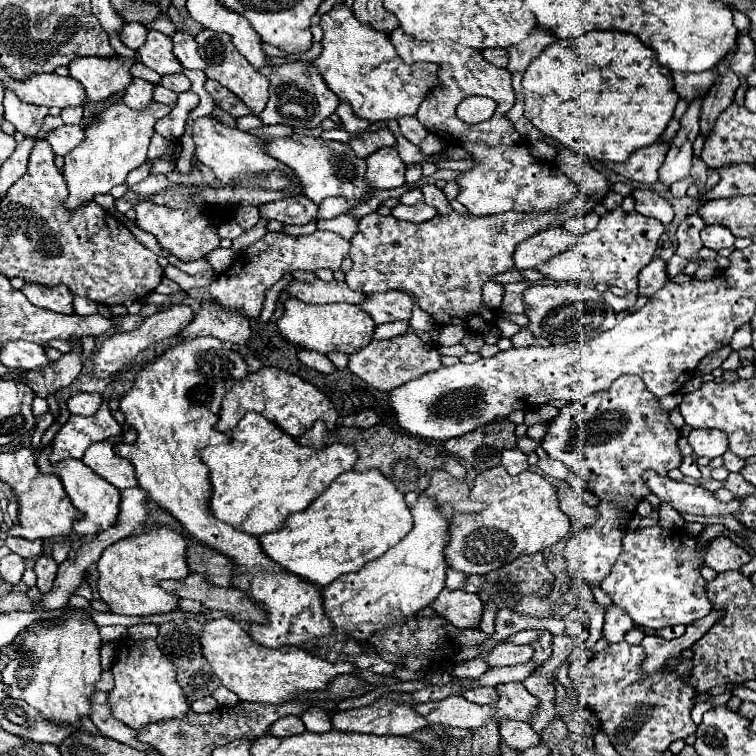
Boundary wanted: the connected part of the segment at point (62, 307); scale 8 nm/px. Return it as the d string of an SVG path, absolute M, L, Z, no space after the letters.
M26 283L22 287L22 293L28 297L28 301L36 307L44 307L56 313L64 313L64 315L72 315L74 307L72 307L72 293L68 291L66 285L34 285L34 283Z

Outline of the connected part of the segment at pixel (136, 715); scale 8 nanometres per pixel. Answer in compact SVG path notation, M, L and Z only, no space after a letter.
M122 639L118 643L118 659L112 667L114 675L114 689L108 693L108 703L112 715L126 723L132 729L140 729L148 723L164 721L164 719L180 719L186 717L190 711L190 705L184 697L184 691L176 683L176 671L174 665L160 653L154 639L134 641L134 639Z

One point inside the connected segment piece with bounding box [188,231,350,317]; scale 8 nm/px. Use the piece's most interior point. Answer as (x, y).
(243, 286)

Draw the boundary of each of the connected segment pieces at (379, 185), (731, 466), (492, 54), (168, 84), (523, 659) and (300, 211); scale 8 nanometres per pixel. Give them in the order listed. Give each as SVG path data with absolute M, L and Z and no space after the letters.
M384 147L372 153L366 163L366 179L374 189L394 189L404 185L406 165L398 155L398 147Z
M724 453L724 467L732 473L740 473L740 469L746 465L746 461L742 461L740 457L736 457L734 453Z
M482 49L482 57L488 61L488 63L492 63L492 65L496 65L496 67L506 67L506 63L508 63L508 53L506 53L506 49Z
M172 73L172 75L164 75L160 85L166 89L172 89L176 93L182 93L182 91L190 89L190 79L184 73Z
M498 643L494 651L486 657L490 667L504 667L504 665L520 665L528 663L534 655L532 645L512 645L512 643Z
M296 195L296 197L264 203L258 207L258 211L262 219L276 219L284 225L304 225L316 221L318 205L304 195Z

